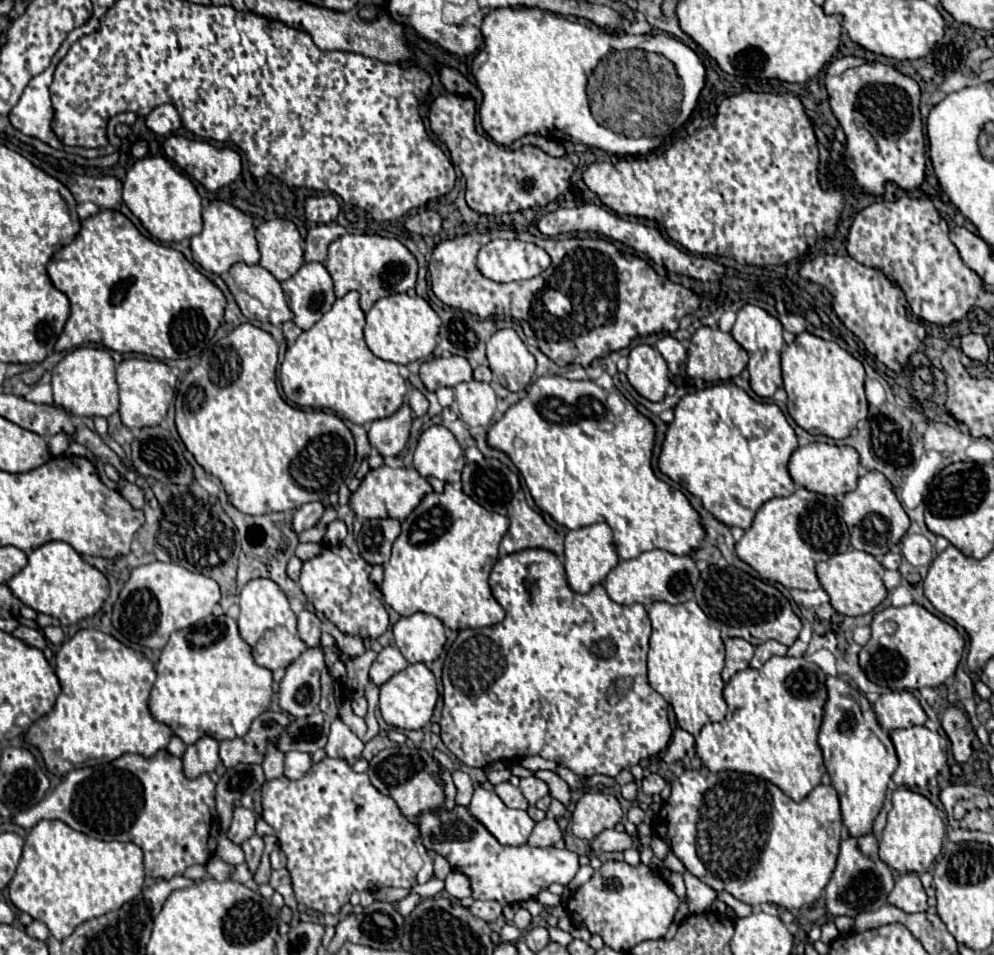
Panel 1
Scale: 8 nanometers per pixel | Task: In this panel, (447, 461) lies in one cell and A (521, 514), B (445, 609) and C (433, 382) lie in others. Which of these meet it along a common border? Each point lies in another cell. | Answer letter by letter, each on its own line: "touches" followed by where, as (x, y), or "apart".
A: touches (460, 473)
B: touches (451, 484)
C: apart

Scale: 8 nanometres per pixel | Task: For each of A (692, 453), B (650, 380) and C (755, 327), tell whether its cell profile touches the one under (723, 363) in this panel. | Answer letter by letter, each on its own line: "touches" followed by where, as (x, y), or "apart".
A: touches (720, 382)
B: apart
C: touches (743, 349)

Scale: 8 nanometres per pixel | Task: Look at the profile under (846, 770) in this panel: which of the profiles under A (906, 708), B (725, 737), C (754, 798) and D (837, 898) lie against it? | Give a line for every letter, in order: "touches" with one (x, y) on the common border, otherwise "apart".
A: touches (877, 720)
B: touches (821, 726)
C: touches (840, 807)
D: touches (857, 837)

